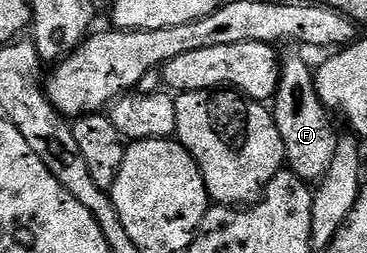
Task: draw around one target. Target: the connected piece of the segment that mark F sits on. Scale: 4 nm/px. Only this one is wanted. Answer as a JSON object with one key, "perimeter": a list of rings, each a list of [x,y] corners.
{"perimeter":[[[283,56],[280,61],[282,77],[278,80],[278,89],[272,98],[272,112],[276,131],[280,131],[280,139],[284,139],[284,151],[286,152],[285,168],[298,176],[301,181],[307,183],[321,182],[326,176],[328,167],[332,163],[332,155],[338,150],[339,134],[334,134],[334,125],[329,121],[328,110],[323,105],[318,88],[314,86],[315,70],[302,57]]]}

